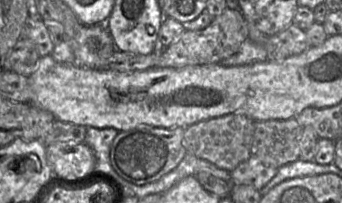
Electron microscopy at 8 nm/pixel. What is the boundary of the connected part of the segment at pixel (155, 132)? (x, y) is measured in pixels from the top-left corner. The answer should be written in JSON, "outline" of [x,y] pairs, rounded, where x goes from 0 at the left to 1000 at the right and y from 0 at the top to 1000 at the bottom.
{"outline":[[[404,621],[374,645],[351,645],[322,734],[327,828],[354,877],[398,911],[465,887],[512,833],[547,759],[535,709],[538,635]]]}

